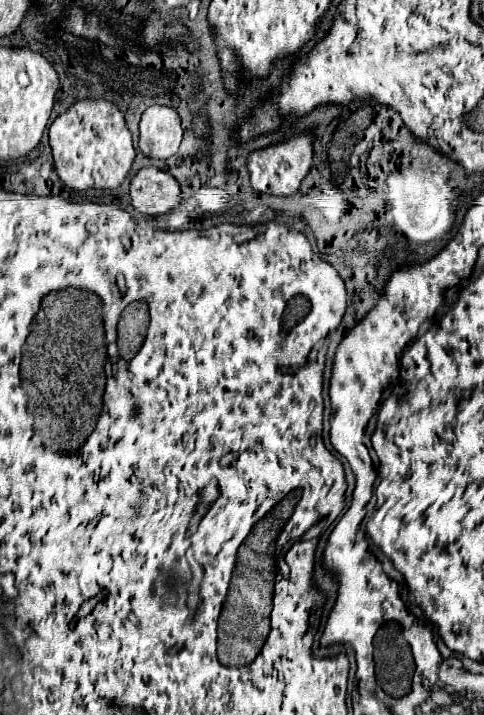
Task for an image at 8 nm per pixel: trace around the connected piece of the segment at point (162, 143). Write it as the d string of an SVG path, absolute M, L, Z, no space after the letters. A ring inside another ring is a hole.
M150 106L141 116L139 150L149 158L167 160L177 154L183 133L180 117L174 108Z

